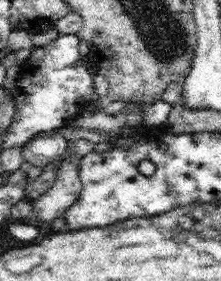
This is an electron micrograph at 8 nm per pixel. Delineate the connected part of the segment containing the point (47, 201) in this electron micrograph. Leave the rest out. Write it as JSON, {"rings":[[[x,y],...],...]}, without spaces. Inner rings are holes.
{"rings":[[[62,157],[57,163],[56,181],[41,197],[32,201],[37,223],[47,221],[54,224],[54,219],[64,218],[66,211],[79,199],[82,184],[78,162]]]}

